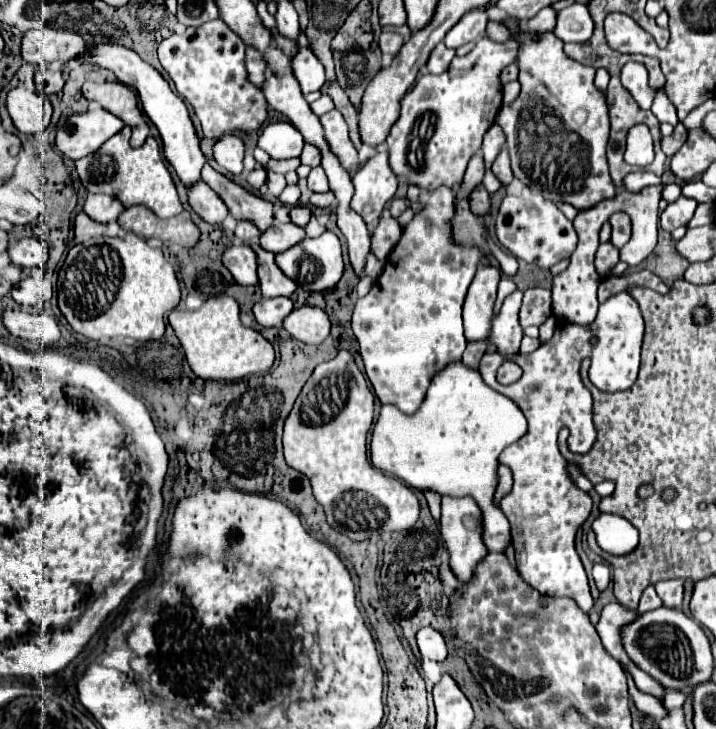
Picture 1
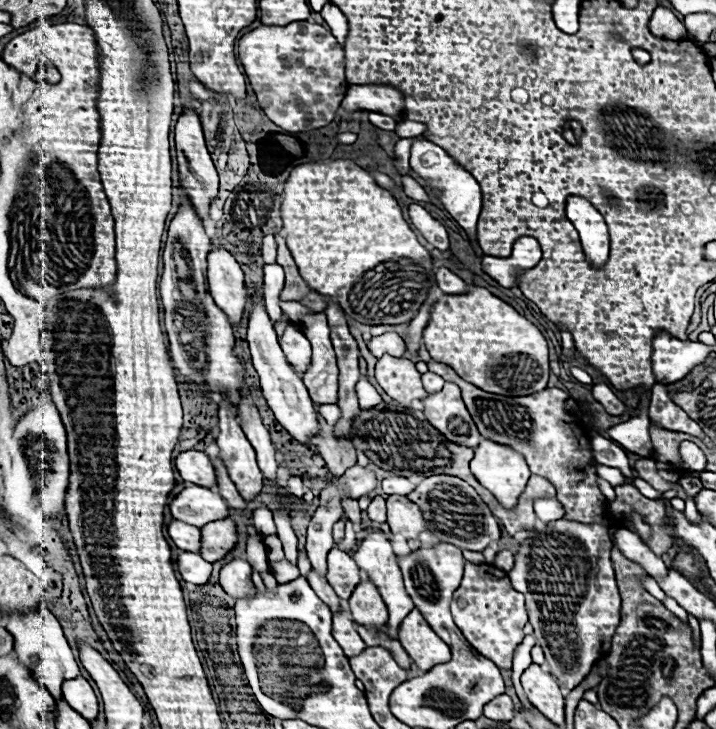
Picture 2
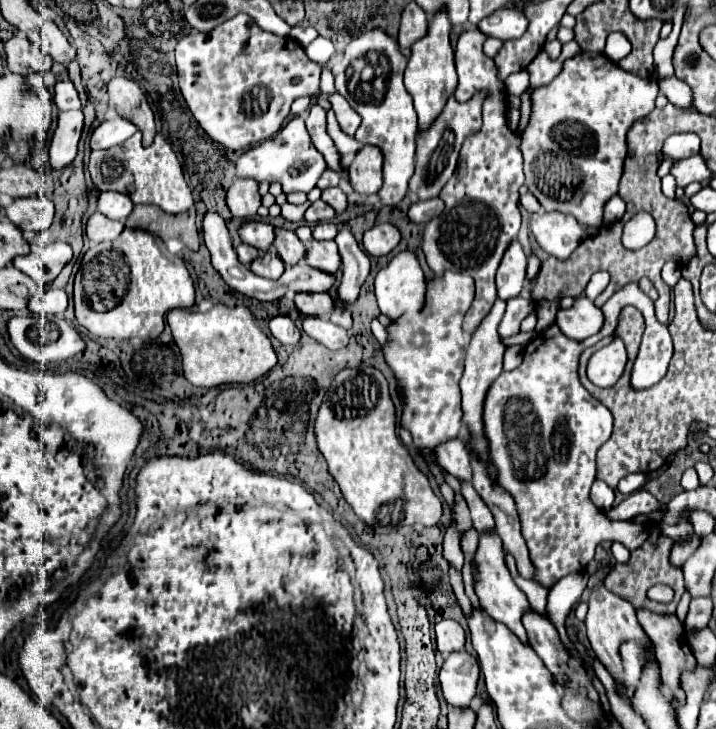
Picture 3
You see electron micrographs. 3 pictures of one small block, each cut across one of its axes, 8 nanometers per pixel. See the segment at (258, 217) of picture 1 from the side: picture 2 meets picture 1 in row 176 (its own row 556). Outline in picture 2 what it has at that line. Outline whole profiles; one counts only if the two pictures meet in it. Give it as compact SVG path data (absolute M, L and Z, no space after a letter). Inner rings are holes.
M232 518L216 520L200 528L202 530L202 558L208 562L218 562L226 558L238 544L238 528Z

